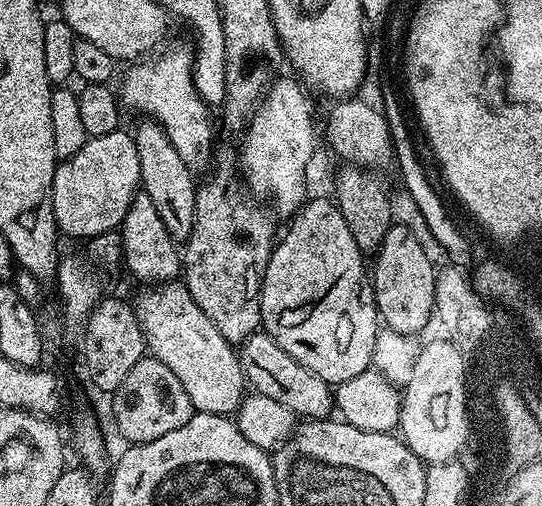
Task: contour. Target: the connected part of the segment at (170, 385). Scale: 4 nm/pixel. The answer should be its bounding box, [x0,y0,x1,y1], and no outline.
[111,357,194,444]

